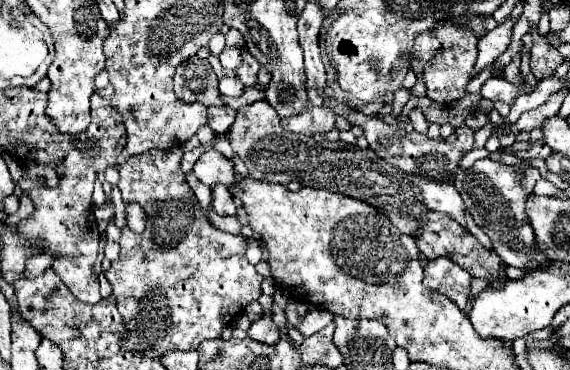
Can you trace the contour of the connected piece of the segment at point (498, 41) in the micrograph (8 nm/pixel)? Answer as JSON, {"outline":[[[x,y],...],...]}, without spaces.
{"outline":[[[508,18],[506,22],[498,24],[494,30],[490,30],[484,38],[478,40],[478,60],[476,66],[470,74],[470,78],[476,78],[486,66],[490,66],[502,52],[506,52],[508,44],[510,44],[510,36],[512,36],[512,20]]]}

